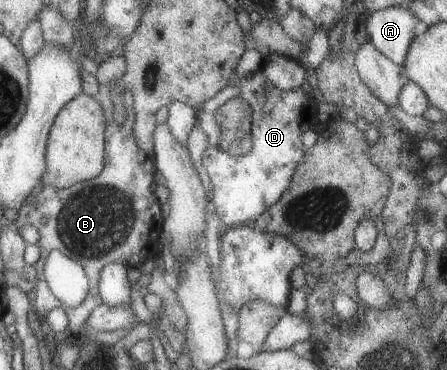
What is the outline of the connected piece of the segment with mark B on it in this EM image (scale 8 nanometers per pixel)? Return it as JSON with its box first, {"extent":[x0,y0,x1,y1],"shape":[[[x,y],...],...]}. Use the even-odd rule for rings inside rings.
{"extent":[17,53,161,339],"shape":[[[115,53],[97,66],[94,74],[98,81],[96,97],[105,118],[105,159],[103,169],[97,177],[70,185],[67,188],[55,189],[45,185],[33,194],[27,203],[17,209],[17,233],[21,233],[23,225],[35,227],[39,239],[35,243],[40,254],[32,265],[36,269],[37,283],[30,300],[33,312],[44,316],[60,307],[68,319],[67,331],[71,339],[82,339],[85,336],[86,319],[89,313],[102,304],[98,291],[99,270],[108,263],[121,263],[127,267],[138,268],[143,261],[155,260],[156,249],[159,249],[161,227],[161,209],[153,193],[153,176],[156,173],[150,155],[139,149],[132,131],[134,122],[132,93],[125,89],[121,93],[125,107],[125,121],[117,125],[113,121],[113,105],[111,105],[111,83],[115,79],[123,79],[125,61]],[[51,250],[59,250],[76,259],[83,267],[89,281],[89,293],[74,308],[58,303],[51,293],[44,275],[42,264]]]}

